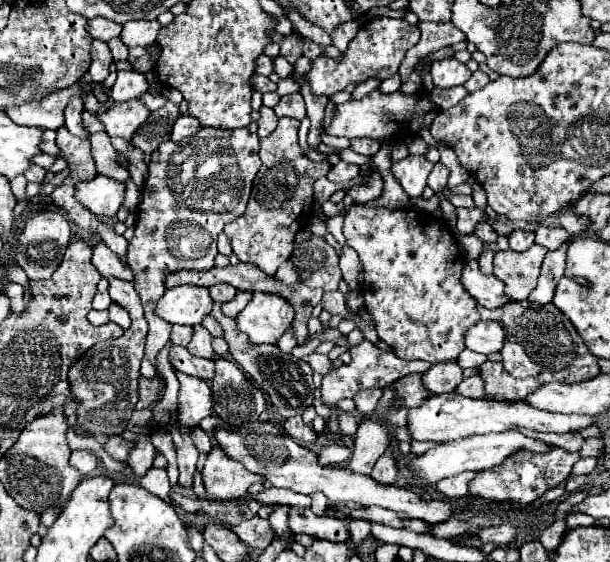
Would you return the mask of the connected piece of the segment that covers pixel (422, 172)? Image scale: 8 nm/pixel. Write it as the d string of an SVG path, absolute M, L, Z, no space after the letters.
M410 154L408 158L392 164L392 176L410 198L416 198L422 194L430 172L432 172L432 164L424 156Z

